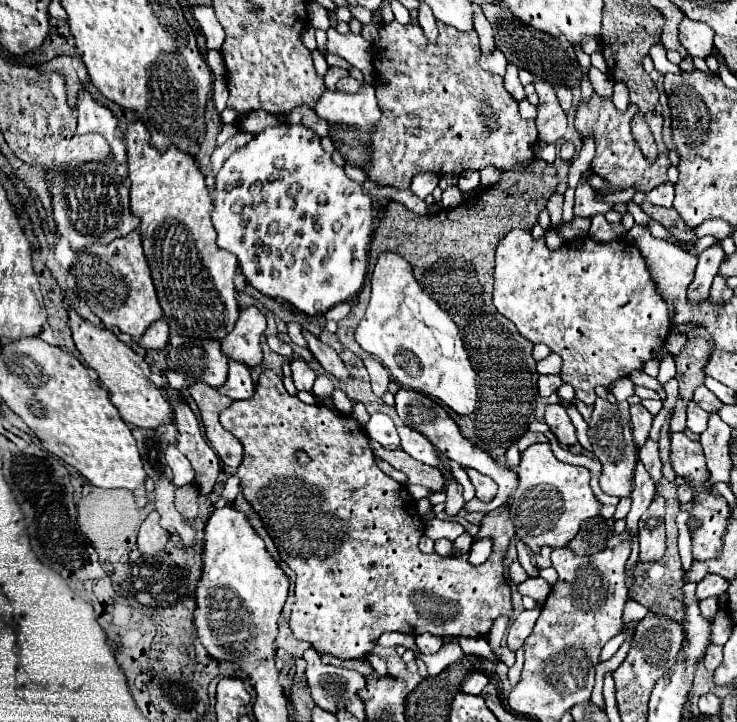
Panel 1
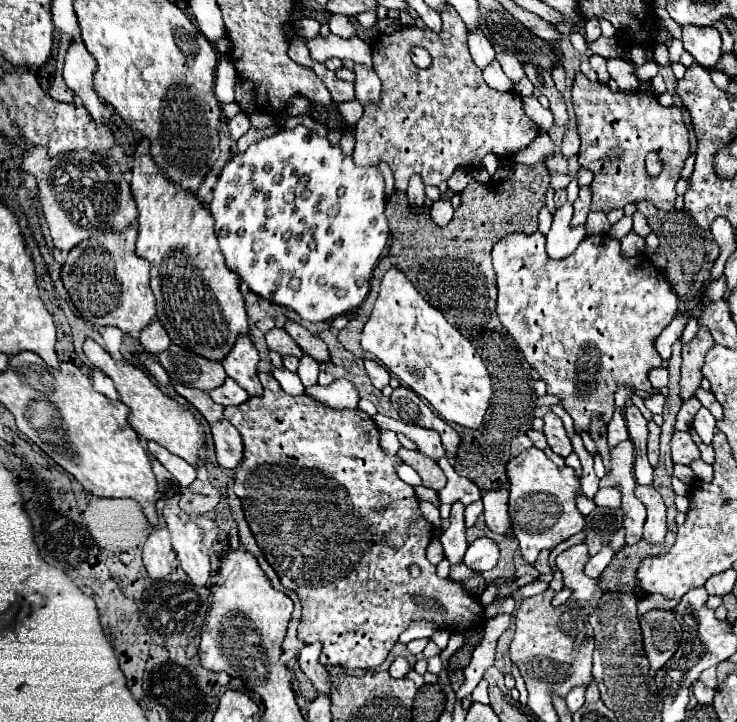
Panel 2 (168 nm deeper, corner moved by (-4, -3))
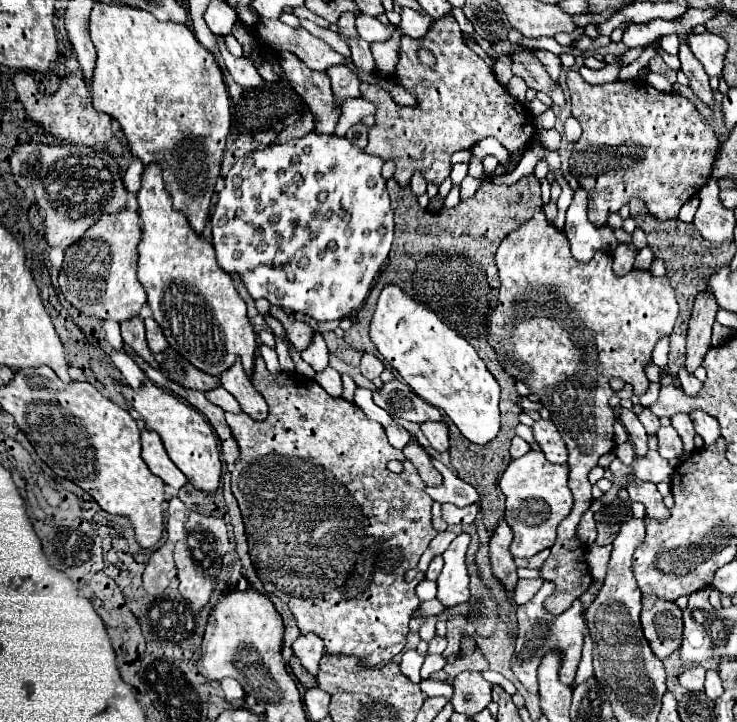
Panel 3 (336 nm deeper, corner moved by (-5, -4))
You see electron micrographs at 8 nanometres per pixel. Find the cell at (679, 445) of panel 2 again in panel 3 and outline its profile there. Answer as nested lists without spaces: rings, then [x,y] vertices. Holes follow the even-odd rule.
[[[671,425],[669,427],[659,427],[657,437],[659,437],[659,455],[661,457],[675,459],[675,457],[681,457],[685,453],[683,451],[683,441]]]

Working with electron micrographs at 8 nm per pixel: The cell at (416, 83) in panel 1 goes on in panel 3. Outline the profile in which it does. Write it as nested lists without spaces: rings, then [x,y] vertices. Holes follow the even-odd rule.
[[[447,13],[445,17],[435,21],[431,25],[431,29],[425,33],[425,37],[421,37],[421,39],[411,39],[411,37],[403,35],[401,45],[399,45],[399,61],[397,61],[393,75],[377,73],[377,77],[381,81],[391,79],[395,85],[405,87],[417,99],[417,105],[399,105],[391,97],[391,93],[385,91],[381,85],[361,83],[361,97],[377,107],[375,125],[369,129],[369,143],[367,143],[365,151],[369,151],[371,155],[379,155],[385,161],[393,161],[397,167],[395,181],[403,187],[409,185],[409,181],[415,173],[421,173],[427,183],[437,185],[437,183],[445,181],[451,173],[451,155],[459,149],[471,149],[483,137],[489,137],[489,135],[495,137],[511,153],[527,149],[535,137],[537,129],[535,129],[533,115],[525,109],[523,103],[513,99],[503,85],[499,85],[499,81],[495,79],[493,71],[485,65],[485,61],[467,47],[463,33],[451,13]],[[419,47],[425,47],[435,55],[435,59],[437,59],[435,67],[425,67],[419,63],[419,59],[417,59]]]

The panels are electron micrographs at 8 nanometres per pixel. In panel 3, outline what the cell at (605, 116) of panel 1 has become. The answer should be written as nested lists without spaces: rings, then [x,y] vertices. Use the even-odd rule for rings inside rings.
[[[577,71],[567,73],[567,87],[571,95],[571,113],[581,123],[583,135],[575,143],[569,167],[589,193],[589,219],[601,227],[607,217],[629,203],[631,197],[641,197],[647,209],[659,219],[673,219],[681,205],[691,199],[709,179],[713,159],[717,155],[717,139],[713,129],[701,119],[695,105],[675,93],[661,93],[645,79],[613,81],[605,85],[589,85]]]

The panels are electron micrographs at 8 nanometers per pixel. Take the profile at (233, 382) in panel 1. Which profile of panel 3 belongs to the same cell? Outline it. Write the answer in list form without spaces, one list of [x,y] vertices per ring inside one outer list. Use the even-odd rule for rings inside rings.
[[[225,387],[211,389],[211,391],[205,393],[205,397],[207,397],[211,403],[219,405],[221,409],[225,409],[225,411],[229,411],[229,413],[239,413],[239,411],[241,411],[241,405],[237,403],[237,399],[235,399],[229,391],[225,391]]]

